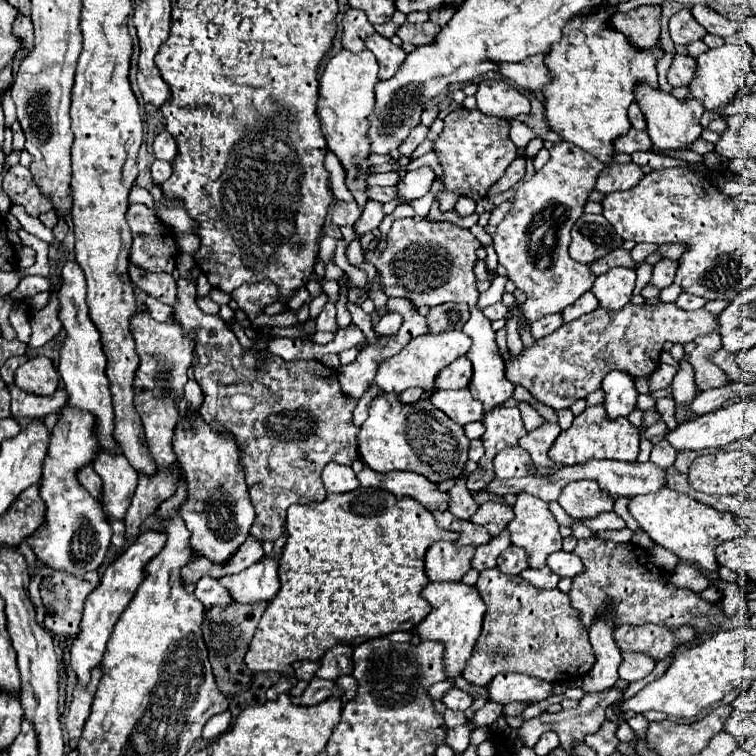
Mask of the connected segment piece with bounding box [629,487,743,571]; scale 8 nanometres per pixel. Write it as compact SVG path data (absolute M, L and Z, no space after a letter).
M661 487L655 493L647 495L635 495L629 501L629 513L635 517L635 521L645 529L651 539L673 551L679 559L685 559L697 567L715 571L719 567L715 559L715 547L723 541L735 539L743 533L743 525L737 523L735 515L721 513L709 505L703 505L683 493L675 493L669 487Z

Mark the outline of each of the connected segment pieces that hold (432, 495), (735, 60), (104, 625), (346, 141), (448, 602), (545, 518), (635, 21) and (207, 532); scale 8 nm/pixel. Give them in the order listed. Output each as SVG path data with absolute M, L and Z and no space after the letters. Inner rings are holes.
M363 467L357 475L363 487L379 487L395 493L397 497L413 497L429 511L433 509L447 509L447 493L441 493L431 485L431 481L423 479L423 475L415 475L409 471L391 471L391 473L377 473L371 467Z
M739 41L739 43L725 43L723 47L717 47L717 49L707 49L705 53L701 53L697 57L699 73L693 79L693 83L691 83L689 97L699 99L705 105L705 109L715 111L717 107L721 107L721 105L725 105L727 101L733 99L737 89L743 85L747 73L751 71L751 61L753 61L753 51L743 41Z
M147 531L143 535L139 535L135 539L135 543L129 545L129 549L125 549L103 573L101 583L95 587L95 591L91 591L91 595L85 601L85 613L83 613L83 621L81 621L81 633L77 635L77 639L71 645L71 667L79 677L79 683L87 683L89 681L89 671L101 663L103 653L105 653L105 645L107 639L117 623L117 619L121 617L121 613L127 609L127 605L131 603L139 583L145 579L145 567L147 563L165 547L165 539L167 533L165 531Z
M341 49L337 55L333 55L327 65L325 71L321 75L319 81L319 103L317 103L317 115L321 121L321 131L327 139L329 149L339 157L339 161L343 163L345 171L347 171L347 187L353 193L357 205L363 209L363 205L367 203L365 197L365 177L369 175L369 163L365 163L367 155L371 153L369 149L369 139L367 139L367 129L369 129L369 121L367 117L373 111L373 101L375 101L375 85L379 81L377 75L377 59L369 49L363 49L359 53L351 53L347 49ZM321 109L333 109L335 117L333 121L325 121L321 117Z
M431 581L431 583L425 585L421 595L431 605L431 613L417 625L419 637L421 639L435 639L435 641L445 643L445 649L447 649L447 655L445 655L447 677L453 679L455 675L459 675L463 671L465 661L471 655L475 641L481 635L483 615L485 615L487 607L485 607L479 591L475 591L475 587L465 585L461 581L455 581L455 583Z
M525 491L517 495L517 503L515 503L513 511L515 511L515 519L507 525L507 529L511 531L511 543L525 549L529 567L541 569L541 567L545 565L545 559L547 559L551 553L561 551L559 523L557 523L557 519L553 517L553 513L549 511L549 503L541 501L539 497L527 495Z
M641 5L627 13L615 13L609 25L625 33L635 47L651 49L659 43L659 19L661 19L659 5Z
M191 411L187 419L187 429L177 427L173 439L173 451L185 473L187 487L187 499L177 511L191 531L191 549L215 563L225 563L249 537L249 527L255 519L241 465L241 449L229 431L217 431L217 423L207 423Z

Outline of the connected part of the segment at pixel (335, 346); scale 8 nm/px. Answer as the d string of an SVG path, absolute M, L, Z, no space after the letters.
M351 323L349 326L339 329L335 339L325 345L325 353L349 349L349 347L355 347L357 343L361 343L361 341L365 341L365 335L358 327Z

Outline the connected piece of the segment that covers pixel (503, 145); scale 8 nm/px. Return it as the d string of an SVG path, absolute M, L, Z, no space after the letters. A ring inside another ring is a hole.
M459 107L451 111L445 117L445 129L443 133L435 139L437 157L441 167L445 169L445 193L439 195L441 201L441 211L453 209L455 201L459 195L469 195L475 201L483 199L487 189L503 177L505 169L511 165L511 161L517 157L517 147L509 137L509 123L499 117L489 117L483 115L477 107L467 109ZM455 113L461 113L455 119Z

